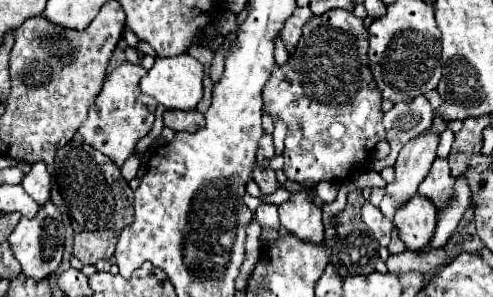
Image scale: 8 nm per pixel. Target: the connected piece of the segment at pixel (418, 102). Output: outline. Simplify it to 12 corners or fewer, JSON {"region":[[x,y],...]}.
{"region":[[416,96],[384,114],[394,164],[402,146],[432,126],[430,102]]}

